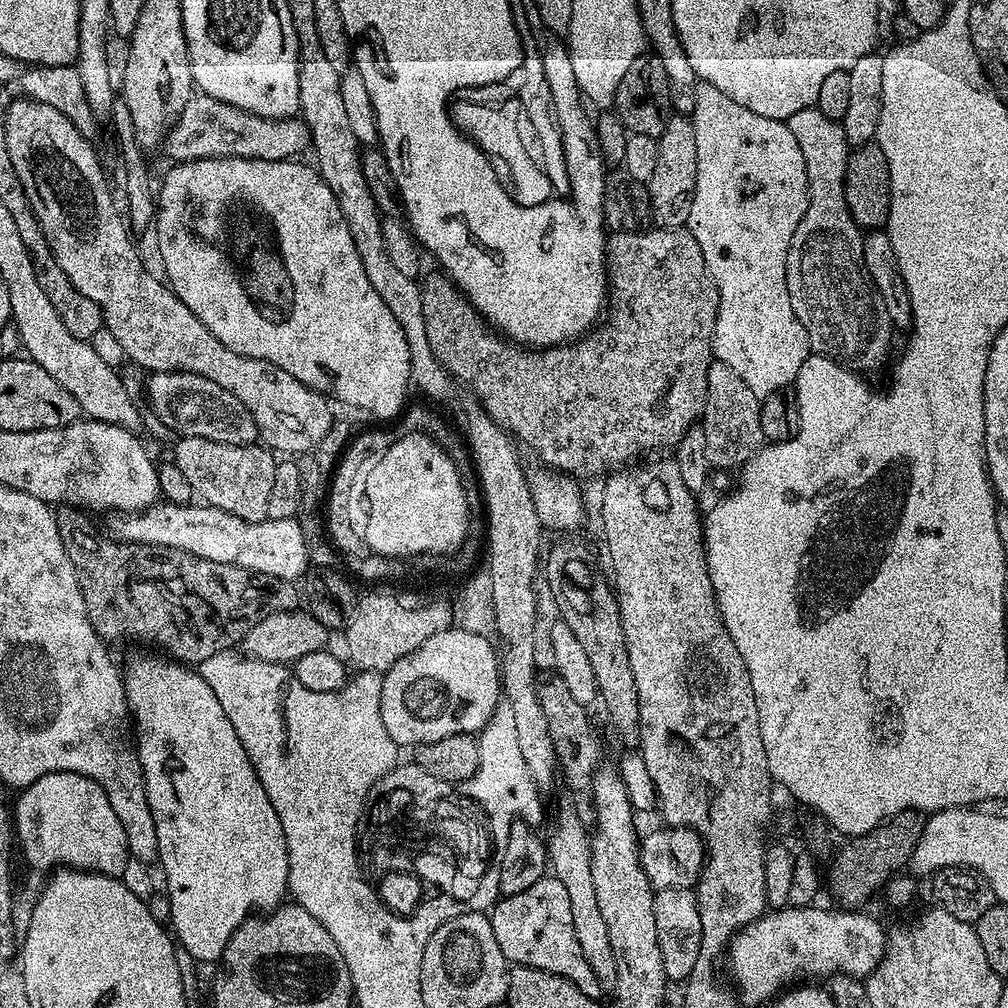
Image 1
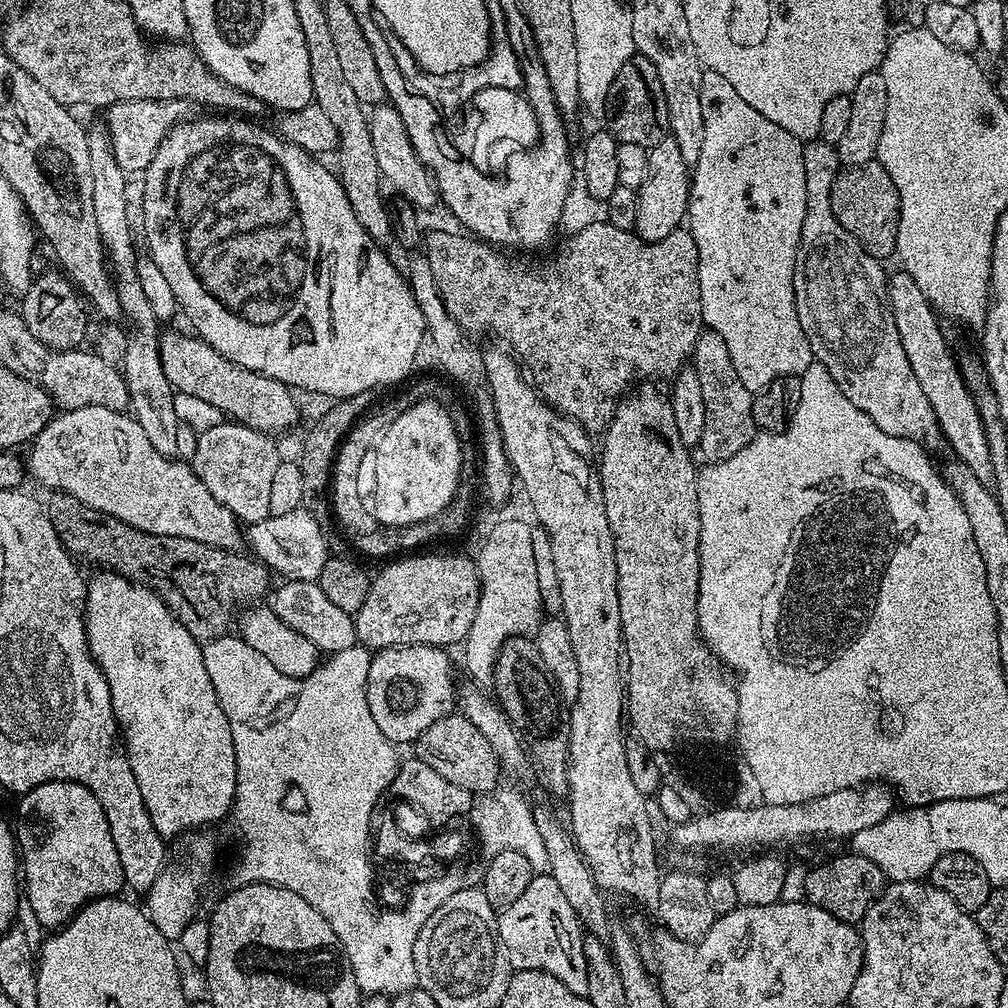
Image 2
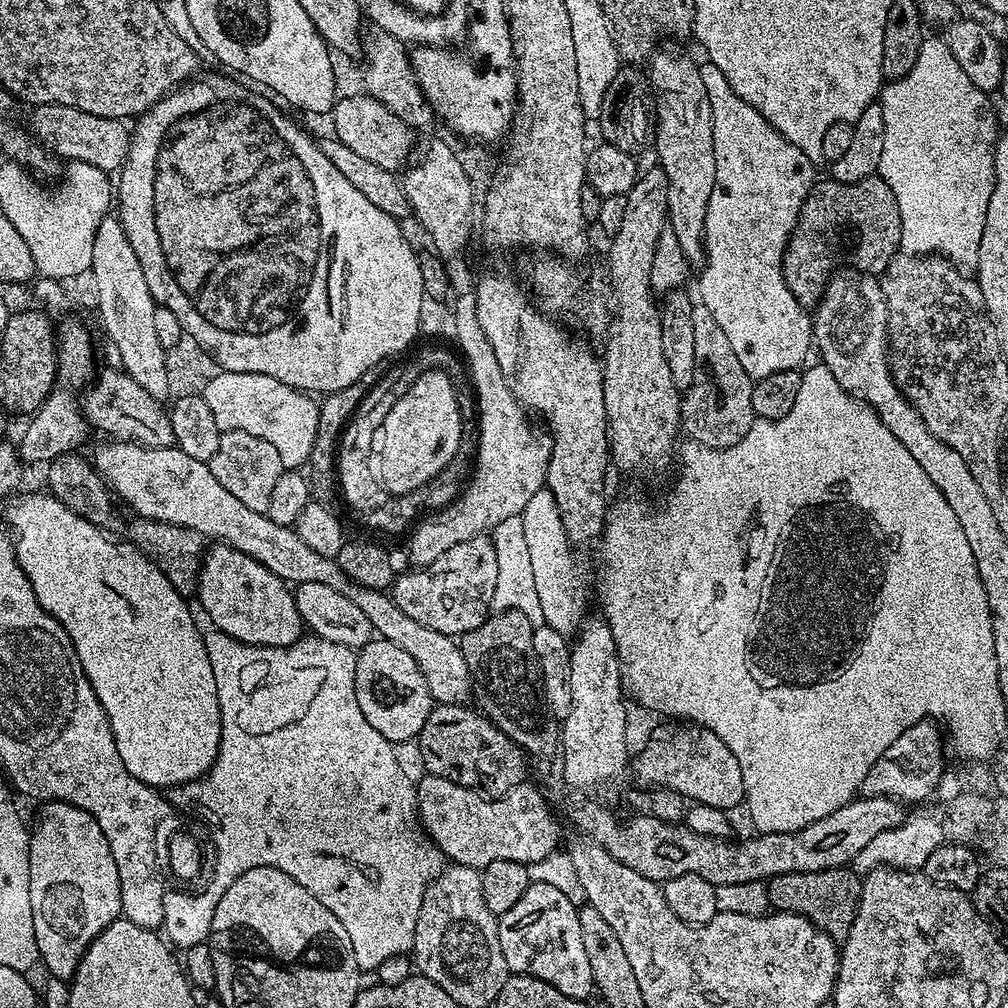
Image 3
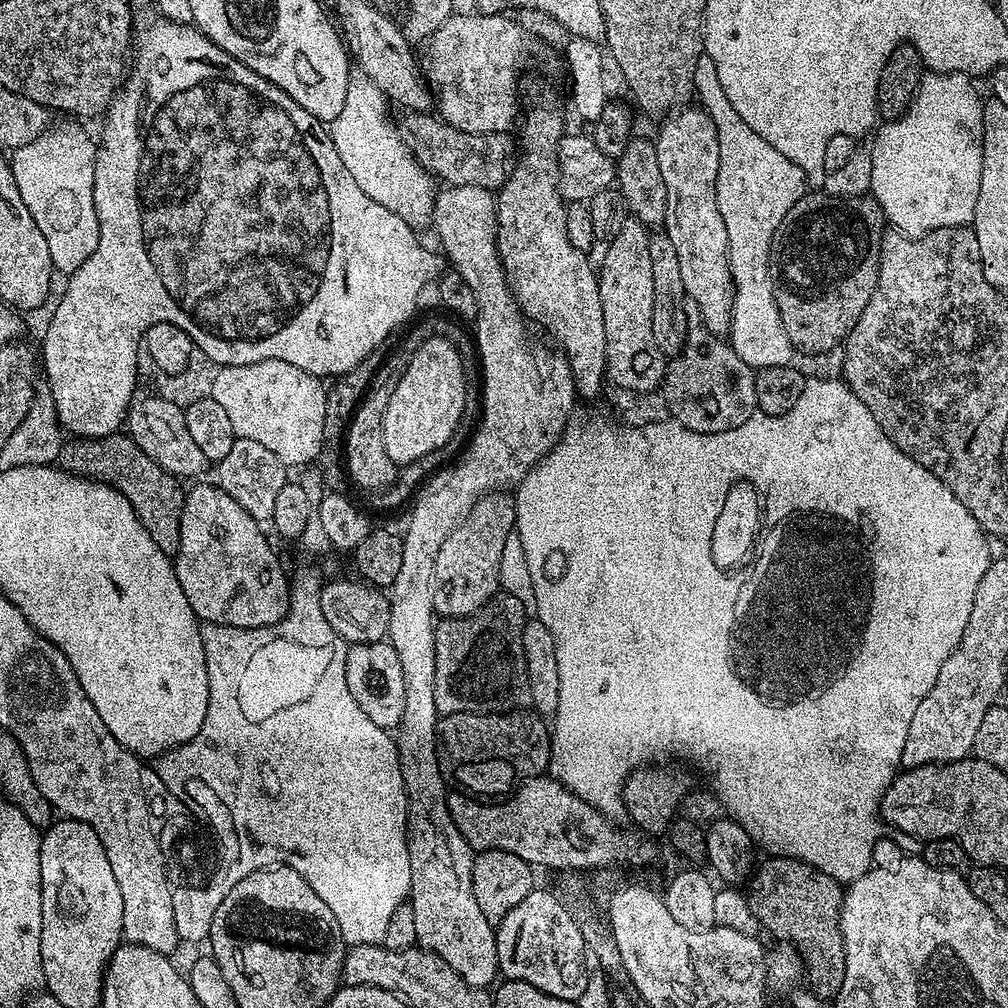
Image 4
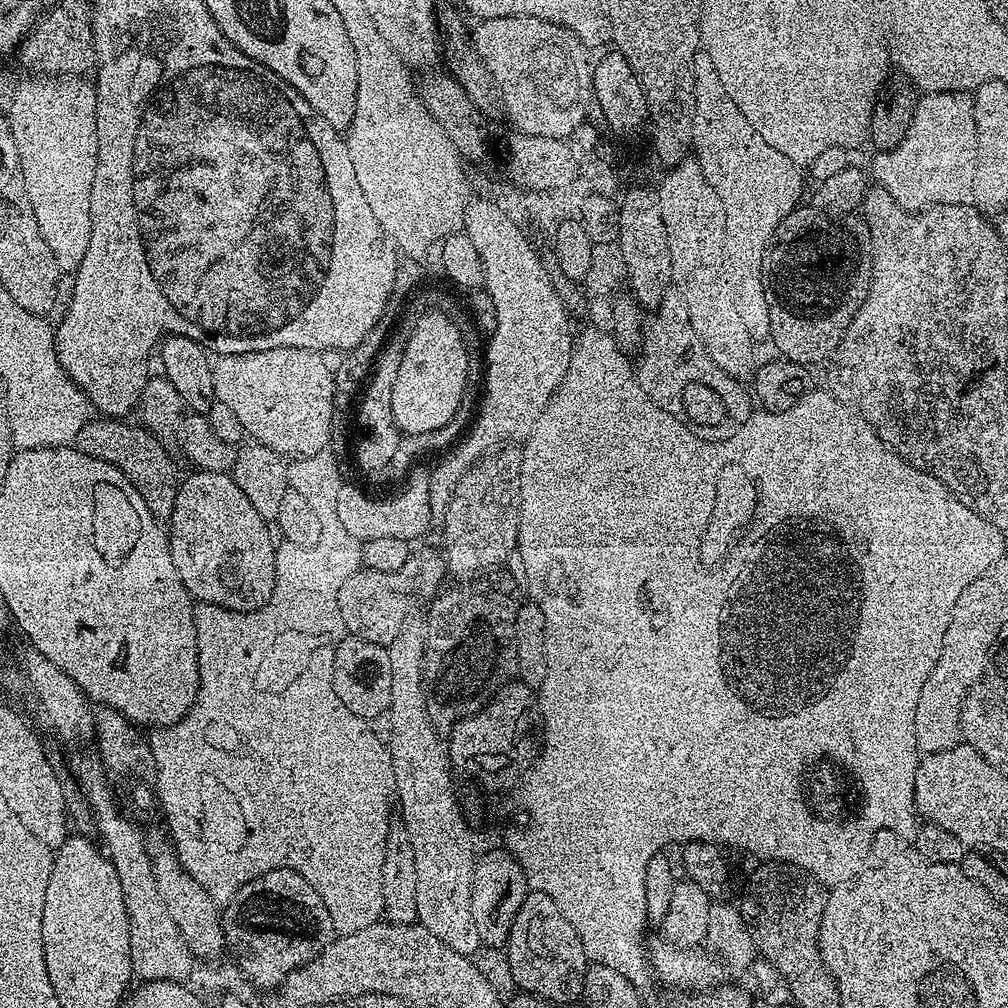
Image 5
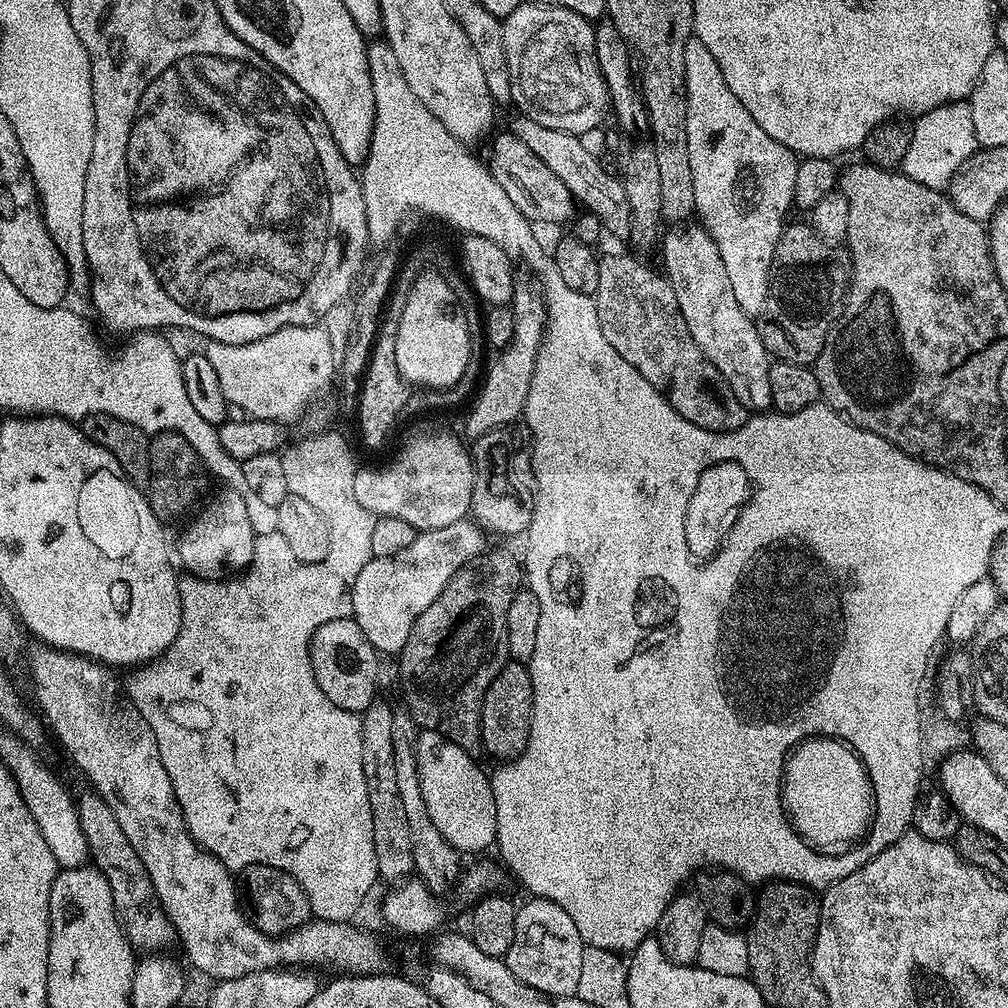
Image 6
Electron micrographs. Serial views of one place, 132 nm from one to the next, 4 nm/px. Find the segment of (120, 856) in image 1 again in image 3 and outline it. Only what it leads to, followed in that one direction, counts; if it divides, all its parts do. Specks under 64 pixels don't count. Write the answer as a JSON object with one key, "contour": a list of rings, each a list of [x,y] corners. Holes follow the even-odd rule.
{"contour":[[[49,800],[43,805],[40,817],[30,828],[30,910],[34,910],[34,938],[40,951],[39,963],[48,967],[52,976],[63,982],[71,981],[76,967],[86,954],[90,942],[110,926],[110,922],[121,919],[122,894],[118,866],[114,866],[114,854],[110,854],[110,842],[102,834],[102,826],[94,822],[86,810],[70,806],[61,800]]]}

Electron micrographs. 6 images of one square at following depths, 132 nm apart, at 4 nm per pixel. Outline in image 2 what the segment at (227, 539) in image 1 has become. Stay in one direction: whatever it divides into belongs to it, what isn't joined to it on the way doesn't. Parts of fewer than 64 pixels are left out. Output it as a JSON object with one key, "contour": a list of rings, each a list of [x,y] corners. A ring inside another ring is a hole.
{"contour":[[[304,507],[290,510],[290,514],[269,516],[268,519],[249,524],[246,528],[246,540],[252,543],[255,559],[265,568],[276,572],[284,580],[319,581],[322,566],[326,566],[328,557],[328,536],[314,522],[314,518]]]}

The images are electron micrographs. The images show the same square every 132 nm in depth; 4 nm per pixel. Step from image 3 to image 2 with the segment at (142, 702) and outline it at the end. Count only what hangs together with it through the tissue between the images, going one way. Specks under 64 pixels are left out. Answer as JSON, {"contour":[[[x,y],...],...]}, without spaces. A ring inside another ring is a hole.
{"contour":[[[100,570],[97,573],[92,581],[90,579],[87,581],[86,595],[82,600],[88,649],[110,686],[116,725],[120,727],[124,751],[128,753],[130,770],[134,770],[134,779],[138,782],[138,791],[142,793],[142,802],[146,802],[150,822],[154,822],[154,830],[158,830],[158,834],[165,838],[176,835],[179,837],[181,834],[203,829],[208,826],[204,824],[212,824],[215,820],[220,820],[223,816],[227,817],[231,813],[236,799],[236,759],[234,758],[234,738],[230,734],[230,722],[226,722],[226,714],[218,702],[214,682],[210,682],[210,674],[206,674],[206,662],[201,641],[195,640],[190,634],[190,630],[186,630],[186,626],[182,626],[182,622],[178,622],[178,618],[166,606],[166,602],[162,602],[160,595],[152,591],[151,588],[134,584],[131,580],[119,576],[117,572],[111,570]]]}

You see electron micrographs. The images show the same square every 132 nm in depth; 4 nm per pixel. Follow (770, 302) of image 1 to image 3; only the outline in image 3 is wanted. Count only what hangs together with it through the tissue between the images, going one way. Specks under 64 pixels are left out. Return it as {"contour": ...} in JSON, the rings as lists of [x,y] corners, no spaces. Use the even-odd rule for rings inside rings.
{"contour":[[[711,62],[701,63],[700,73],[702,74],[702,82],[706,86],[706,95],[710,97],[710,114],[714,118],[716,181],[714,182],[714,194],[710,194],[710,206],[706,206],[705,257],[702,267],[699,269],[701,272],[698,300],[699,303],[706,306],[706,310],[710,310],[710,314],[714,314],[714,322],[718,322],[718,326],[722,326],[726,339],[730,341],[730,346],[734,349],[734,354],[738,354],[738,362],[742,362],[742,370],[746,370],[748,377],[755,382],[770,374],[778,374],[782,370],[799,369],[805,363],[803,360],[807,358],[808,351],[811,353],[814,348],[812,316],[809,309],[796,301],[792,291],[788,289],[788,284],[784,280],[783,262],[784,251],[788,241],[792,239],[792,231],[796,229],[796,220],[800,216],[802,206],[806,202],[813,184],[817,183],[818,175],[816,176],[816,172],[818,172],[818,168],[817,165],[810,162],[810,158],[806,158],[806,154],[802,154],[802,150],[798,150],[798,146],[794,146],[794,142],[790,142],[785,136],[778,134],[774,130],[774,126],[770,126],[770,122],[766,118],[762,118],[762,114],[758,114],[758,110],[754,110],[754,106],[742,102],[742,98],[738,98],[738,94],[734,94],[730,82],[726,82],[726,74],[722,74],[722,70],[718,70],[718,66],[714,66]]]}

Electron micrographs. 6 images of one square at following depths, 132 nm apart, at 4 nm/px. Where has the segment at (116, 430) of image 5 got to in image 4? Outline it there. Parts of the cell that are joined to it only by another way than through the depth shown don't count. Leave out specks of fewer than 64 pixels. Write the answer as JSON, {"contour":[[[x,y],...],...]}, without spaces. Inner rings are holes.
{"contour":[[[113,434],[111,436],[94,436],[91,438],[72,438],[72,441],[61,443],[60,455],[58,457],[59,467],[66,472],[74,472],[78,476],[86,476],[90,480],[99,480],[102,484],[108,484],[111,488],[117,488],[134,506],[142,526],[158,542],[158,550],[162,550],[166,555],[175,557],[180,545],[180,511],[184,505],[185,489],[180,488],[181,481],[177,477],[171,476],[150,454],[146,454],[137,446],[131,436],[127,434]]]}

